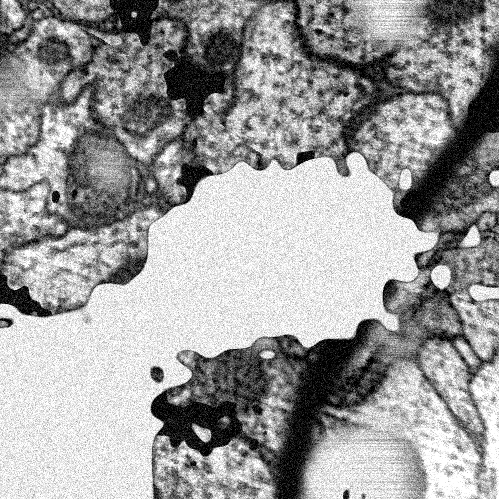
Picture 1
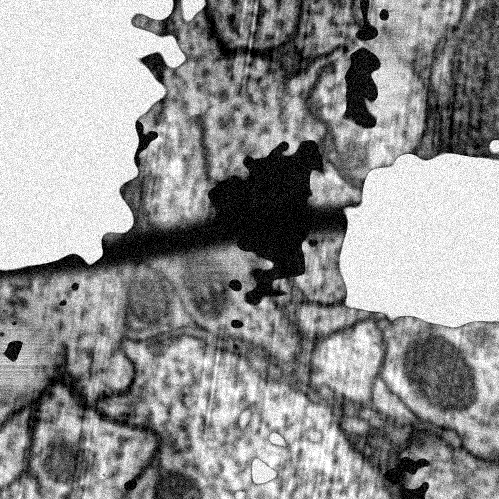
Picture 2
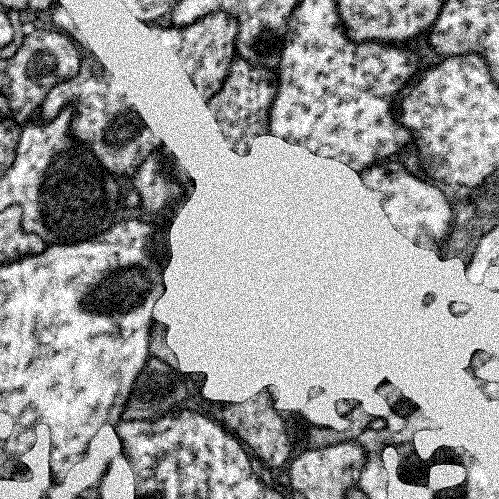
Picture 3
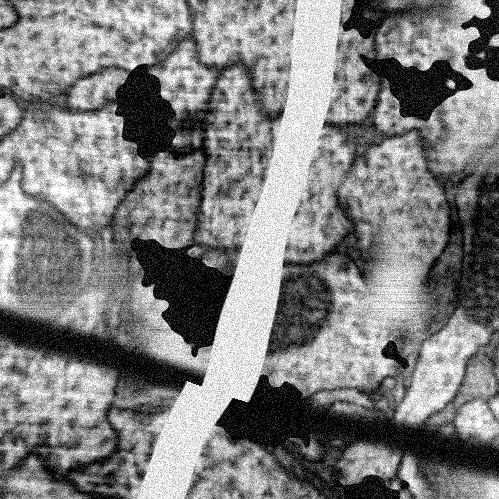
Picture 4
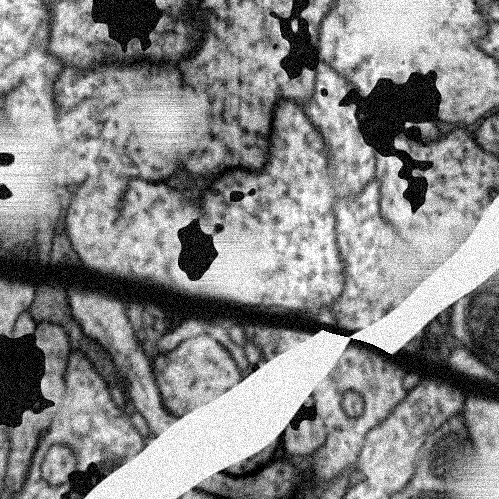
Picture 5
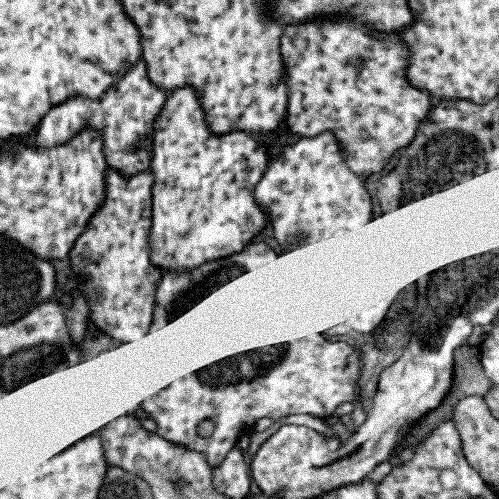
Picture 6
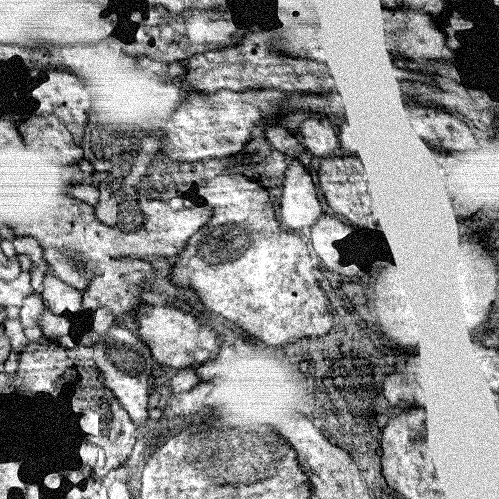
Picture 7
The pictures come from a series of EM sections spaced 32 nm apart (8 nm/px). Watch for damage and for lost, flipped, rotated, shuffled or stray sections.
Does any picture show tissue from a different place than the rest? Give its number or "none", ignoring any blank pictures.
7

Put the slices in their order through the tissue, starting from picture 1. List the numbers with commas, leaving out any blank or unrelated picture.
1, 3, 2, 4, 6, 5

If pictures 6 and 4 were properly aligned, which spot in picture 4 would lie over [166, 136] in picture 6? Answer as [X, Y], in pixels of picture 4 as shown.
[216, 119]

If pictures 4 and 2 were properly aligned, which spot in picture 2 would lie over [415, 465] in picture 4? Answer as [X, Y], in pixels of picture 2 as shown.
[401, 371]

